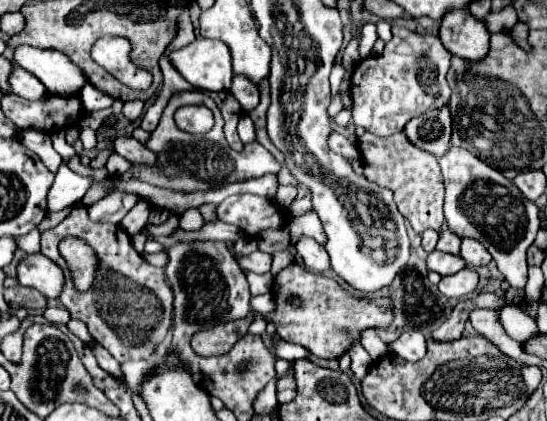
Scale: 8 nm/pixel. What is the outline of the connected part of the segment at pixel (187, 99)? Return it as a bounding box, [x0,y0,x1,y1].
[123,91,279,191]

